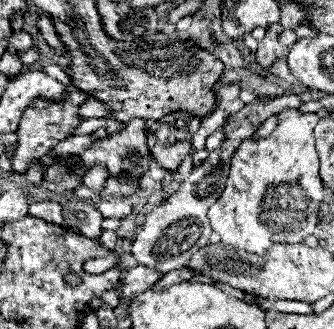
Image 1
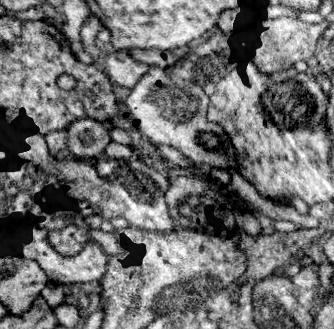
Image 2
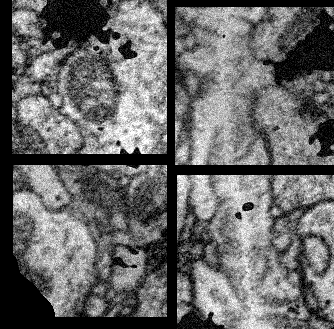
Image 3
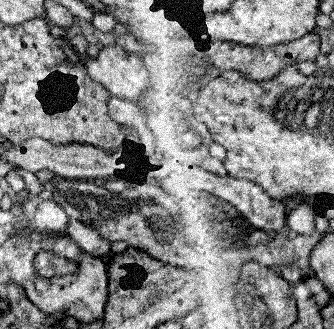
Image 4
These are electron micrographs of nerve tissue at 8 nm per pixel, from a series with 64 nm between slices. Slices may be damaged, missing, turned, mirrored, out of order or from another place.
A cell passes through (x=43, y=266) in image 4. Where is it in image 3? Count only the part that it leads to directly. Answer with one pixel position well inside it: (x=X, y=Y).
(x=316, y=251)

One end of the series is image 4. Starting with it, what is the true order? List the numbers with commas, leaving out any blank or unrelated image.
4, 3, 2, 1

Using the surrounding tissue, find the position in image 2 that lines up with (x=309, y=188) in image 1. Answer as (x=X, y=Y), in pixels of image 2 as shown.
(x=310, y=112)

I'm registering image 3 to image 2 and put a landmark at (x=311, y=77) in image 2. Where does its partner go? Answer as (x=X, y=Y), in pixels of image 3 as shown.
(x=58, y=84)

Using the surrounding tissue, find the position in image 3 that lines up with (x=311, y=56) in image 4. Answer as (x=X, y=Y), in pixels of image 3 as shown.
(x=45, y=103)

